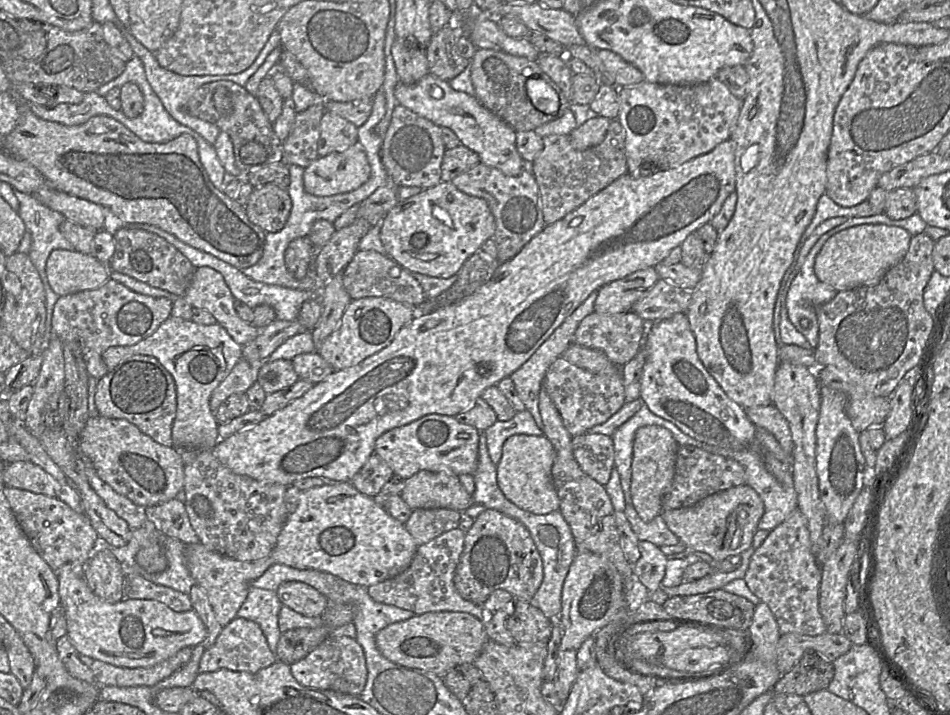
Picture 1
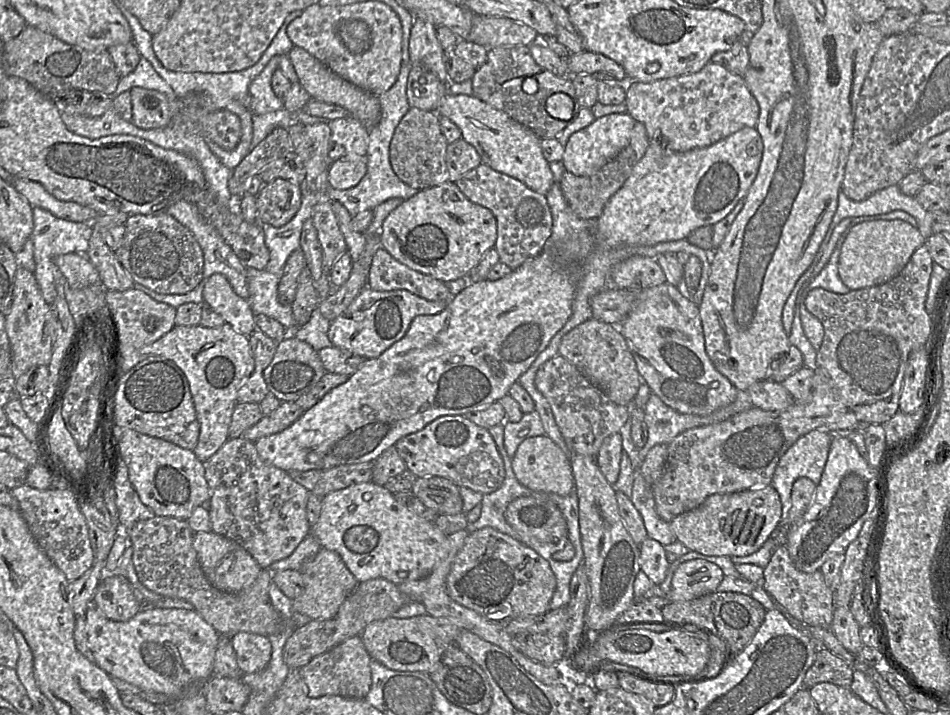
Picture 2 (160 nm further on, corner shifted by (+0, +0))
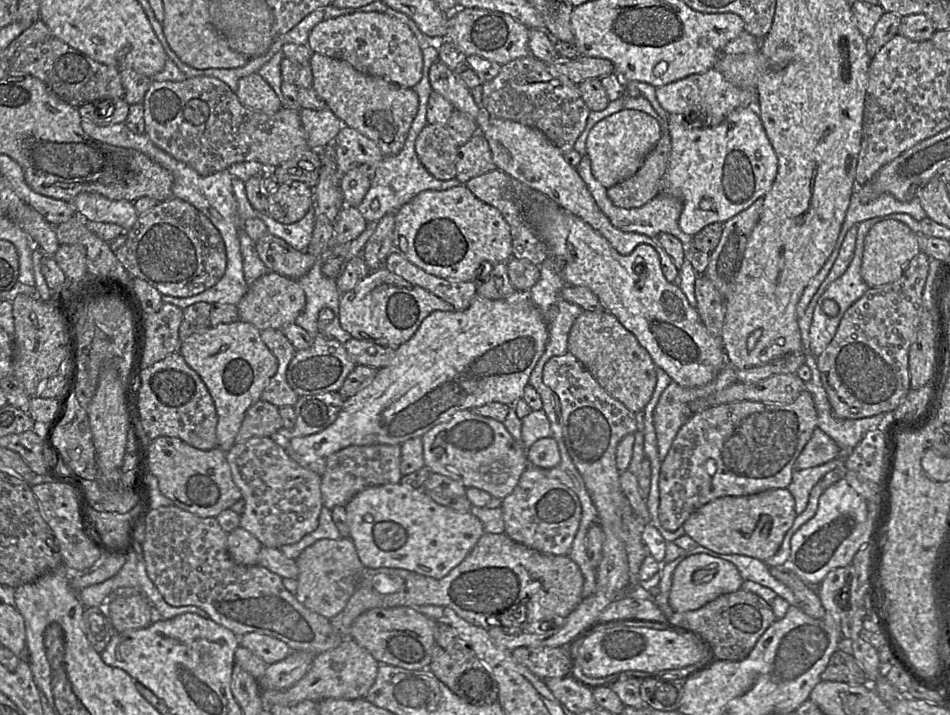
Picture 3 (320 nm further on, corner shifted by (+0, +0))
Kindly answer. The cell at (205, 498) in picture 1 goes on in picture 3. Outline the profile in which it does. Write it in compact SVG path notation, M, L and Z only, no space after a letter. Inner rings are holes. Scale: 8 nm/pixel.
M252 437L245 442L234 443L226 452L226 460L230 466L232 479L244 501L244 508L240 513L240 527L254 535L262 546L280 548L283 545L297 543L318 527L323 507L321 476L295 462L285 444L279 443L273 437Z

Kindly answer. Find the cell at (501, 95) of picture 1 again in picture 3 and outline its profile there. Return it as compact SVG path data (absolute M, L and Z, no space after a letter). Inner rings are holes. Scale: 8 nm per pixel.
M532 54L502 65L499 74L482 87L482 109L494 117L540 130L562 152L574 149L591 111L583 100L578 85Z

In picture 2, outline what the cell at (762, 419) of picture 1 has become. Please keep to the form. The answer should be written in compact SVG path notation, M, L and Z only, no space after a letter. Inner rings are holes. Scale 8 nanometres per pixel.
M774 380L758 381L746 391L751 403L763 410L782 411L795 402L788 390L780 382Z

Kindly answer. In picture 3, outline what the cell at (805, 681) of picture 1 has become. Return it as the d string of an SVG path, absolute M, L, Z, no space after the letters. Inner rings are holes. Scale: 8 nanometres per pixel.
M838 649L830 657L821 674L821 680L860 686L866 682L867 678L859 663L850 653L850 649Z

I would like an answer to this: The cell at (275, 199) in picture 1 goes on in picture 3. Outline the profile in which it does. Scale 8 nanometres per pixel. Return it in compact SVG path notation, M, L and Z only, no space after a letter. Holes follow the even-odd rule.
M294 181L279 184L277 190L268 195L266 213L282 224L301 220L312 209L314 189L307 184Z

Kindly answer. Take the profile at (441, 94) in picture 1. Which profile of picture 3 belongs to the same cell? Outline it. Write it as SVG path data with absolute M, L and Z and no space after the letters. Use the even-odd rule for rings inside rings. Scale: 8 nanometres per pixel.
M485 109L481 110L476 123L478 131L485 136L489 143L493 162L497 169L543 193L563 209L581 218L605 237L619 254L629 255L640 244L651 246L659 255L664 277L669 282L677 283L679 269L676 268L666 251L652 237L635 232L623 232L614 227L595 202L576 167L571 166L565 160L563 152L544 133L516 121L494 117Z

